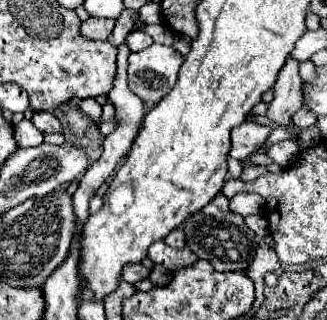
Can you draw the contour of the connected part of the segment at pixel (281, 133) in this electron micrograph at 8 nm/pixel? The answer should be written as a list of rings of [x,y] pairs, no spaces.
[[[276,127],[272,133],[270,133],[270,137],[266,139],[266,143],[264,143],[264,147],[270,147],[270,145],[274,145],[274,143],[278,143],[278,141],[282,141],[282,139],[292,139],[292,129],[286,129],[286,127]]]

